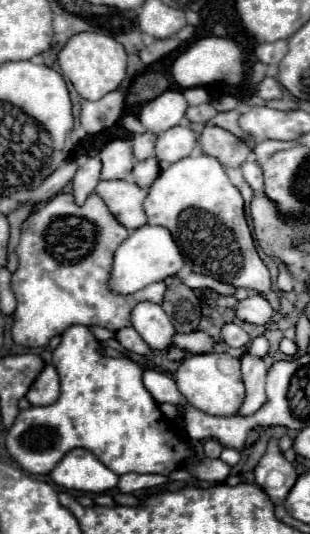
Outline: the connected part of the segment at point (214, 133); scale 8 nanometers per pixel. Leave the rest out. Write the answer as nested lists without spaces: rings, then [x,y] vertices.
[[[205,126],[197,142],[207,156],[217,158],[225,168],[239,168],[251,152],[245,142],[217,126]]]

